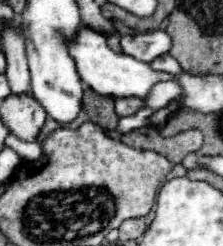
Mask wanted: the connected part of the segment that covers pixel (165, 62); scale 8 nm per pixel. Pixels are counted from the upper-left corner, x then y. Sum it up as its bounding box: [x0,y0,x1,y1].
[152,53,182,75]

